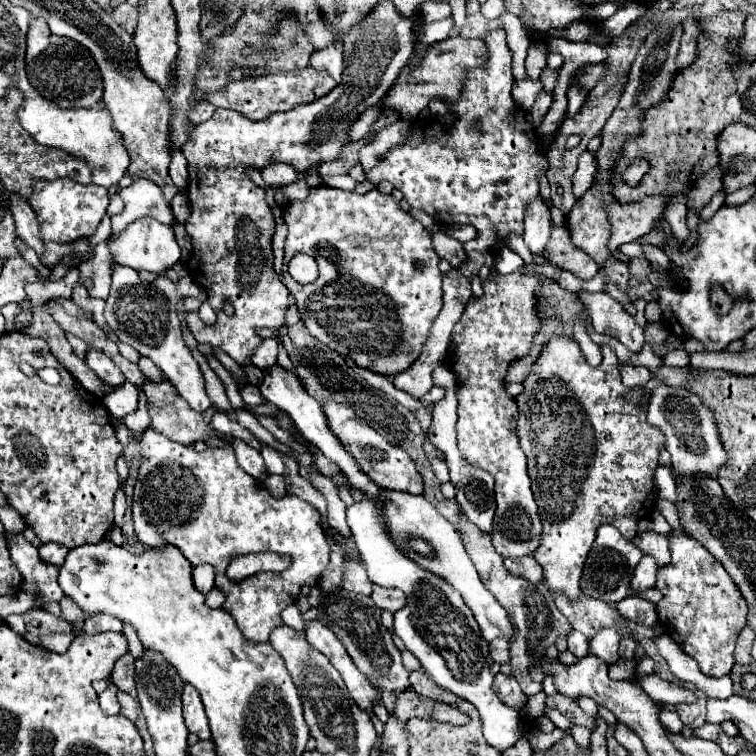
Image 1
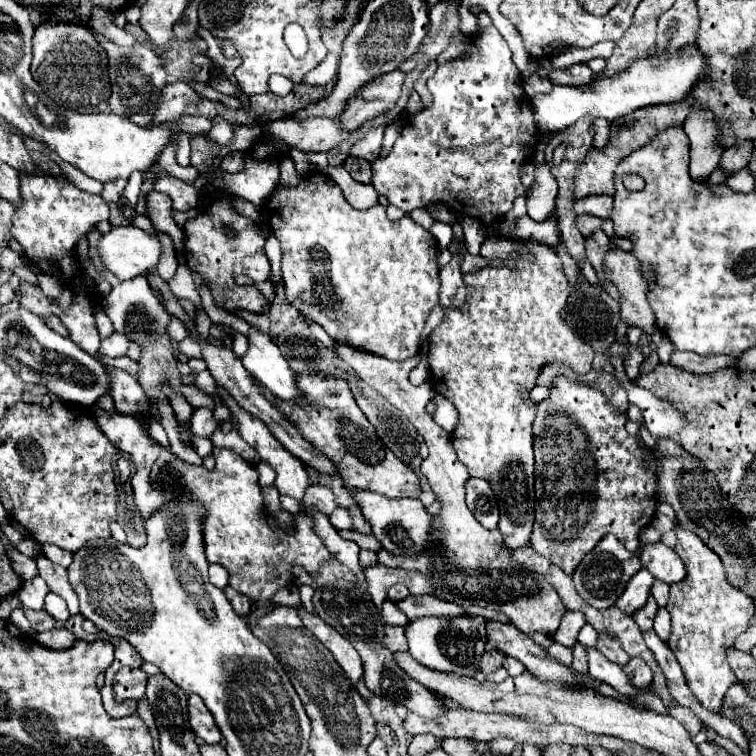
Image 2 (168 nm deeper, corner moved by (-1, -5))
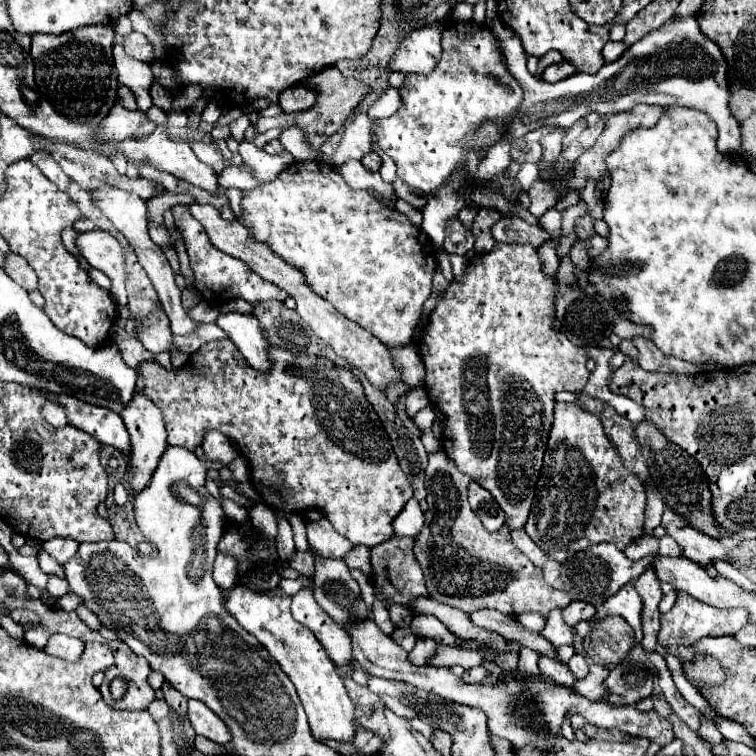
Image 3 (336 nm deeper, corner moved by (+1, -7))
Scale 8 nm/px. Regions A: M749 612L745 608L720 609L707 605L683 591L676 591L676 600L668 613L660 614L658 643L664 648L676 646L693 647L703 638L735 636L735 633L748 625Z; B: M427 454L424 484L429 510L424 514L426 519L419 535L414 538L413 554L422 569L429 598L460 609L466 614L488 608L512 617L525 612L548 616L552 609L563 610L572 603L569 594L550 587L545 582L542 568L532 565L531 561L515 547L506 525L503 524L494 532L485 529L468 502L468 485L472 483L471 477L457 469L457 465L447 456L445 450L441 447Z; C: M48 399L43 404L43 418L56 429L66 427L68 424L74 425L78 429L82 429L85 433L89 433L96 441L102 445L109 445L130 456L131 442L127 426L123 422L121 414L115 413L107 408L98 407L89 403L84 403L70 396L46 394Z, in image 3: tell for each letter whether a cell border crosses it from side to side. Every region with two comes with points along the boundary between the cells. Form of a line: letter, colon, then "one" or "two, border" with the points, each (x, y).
A: one
B: one
C: two, border (48, 399), (55, 399), (63, 407), (69, 423)

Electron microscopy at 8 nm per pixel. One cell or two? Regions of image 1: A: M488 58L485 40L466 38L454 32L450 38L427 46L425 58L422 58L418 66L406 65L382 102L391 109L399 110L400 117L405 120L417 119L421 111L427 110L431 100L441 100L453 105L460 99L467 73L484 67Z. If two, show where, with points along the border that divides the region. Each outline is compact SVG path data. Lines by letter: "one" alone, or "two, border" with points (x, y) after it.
A: one

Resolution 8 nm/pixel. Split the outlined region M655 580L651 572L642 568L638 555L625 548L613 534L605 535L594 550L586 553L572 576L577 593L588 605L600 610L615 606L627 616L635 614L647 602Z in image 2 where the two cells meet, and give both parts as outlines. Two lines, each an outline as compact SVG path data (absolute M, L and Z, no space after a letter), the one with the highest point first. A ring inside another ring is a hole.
M607 534L594 550L586 553L582 562L579 562L572 581L584 602L597 609L606 610L614 606L615 601L623 594L627 582L630 582L630 579L634 578L641 569L642 564L638 555L625 548L619 539L615 538L615 535Z
M642 568L634 578L630 579L630 582L627 582L623 594L618 597L614 606L619 608L625 615L632 616L647 602L651 586L653 586L655 580L651 572Z

